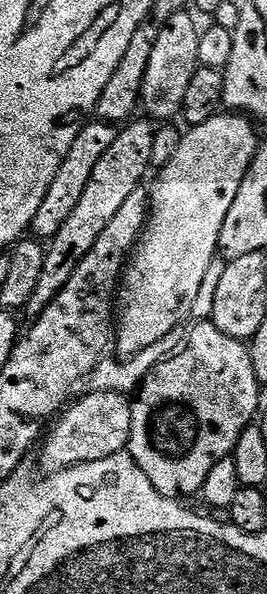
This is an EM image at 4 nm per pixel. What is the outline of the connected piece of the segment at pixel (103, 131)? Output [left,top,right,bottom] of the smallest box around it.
[30,123,117,242]

